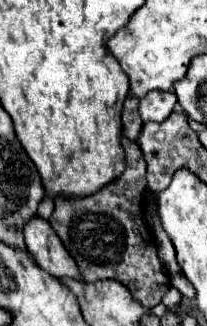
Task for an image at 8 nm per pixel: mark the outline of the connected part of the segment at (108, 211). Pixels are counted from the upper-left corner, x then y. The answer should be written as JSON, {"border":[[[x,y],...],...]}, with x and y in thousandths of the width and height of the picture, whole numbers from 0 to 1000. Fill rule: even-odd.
{"border":[[[589,417],[589,454],[609,479],[599,528],[435,601],[406,607],[271,601],[261,613],[271,638],[242,663],[242,693],[261,699],[319,767],[367,798],[386,853],[406,865],[551,853],[589,865],[676,933],[734,945],[773,933],[783,908],[821,877],[821,859],[792,810],[763,798],[754,730],[715,681],[696,675],[696,644],[676,626],[676,607],[696,620],[696,583],[705,583],[705,558],[696,558],[705,503],[686,466],[667,442],[618,429],[609,417]]]}

